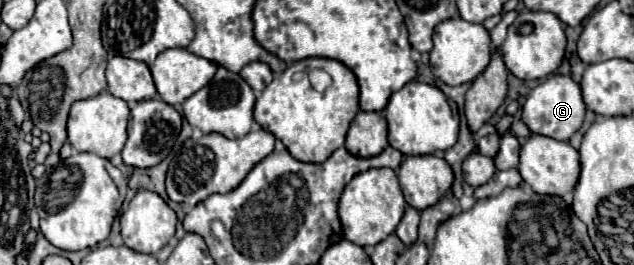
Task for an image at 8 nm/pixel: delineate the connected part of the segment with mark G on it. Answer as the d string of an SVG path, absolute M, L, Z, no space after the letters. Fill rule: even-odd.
M551 74L545 82L535 86L523 106L523 122L533 134L543 134L555 140L569 140L583 124L585 102L581 98L581 86L571 76Z

